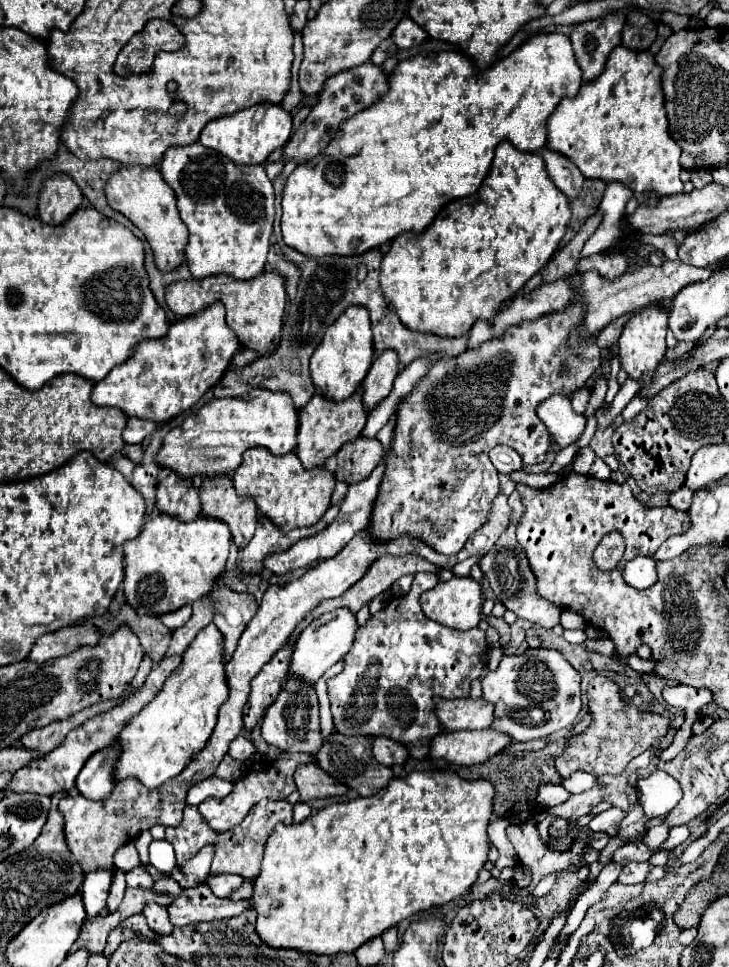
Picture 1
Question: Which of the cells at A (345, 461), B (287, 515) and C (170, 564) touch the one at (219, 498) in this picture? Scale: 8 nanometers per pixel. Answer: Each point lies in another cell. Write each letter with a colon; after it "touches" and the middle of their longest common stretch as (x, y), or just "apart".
A: apart
B: touches (243, 496)
C: touches (220, 521)

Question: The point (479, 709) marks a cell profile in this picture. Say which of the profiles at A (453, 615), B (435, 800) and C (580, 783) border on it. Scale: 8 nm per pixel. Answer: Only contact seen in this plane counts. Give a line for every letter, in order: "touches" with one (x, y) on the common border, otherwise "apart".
A: apart
B: apart
C: apart

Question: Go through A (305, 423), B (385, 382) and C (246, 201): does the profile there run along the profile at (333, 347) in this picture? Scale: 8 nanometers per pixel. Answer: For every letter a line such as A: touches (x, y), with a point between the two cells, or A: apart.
A: touches (335, 400)
B: touches (367, 372)
C: apart

